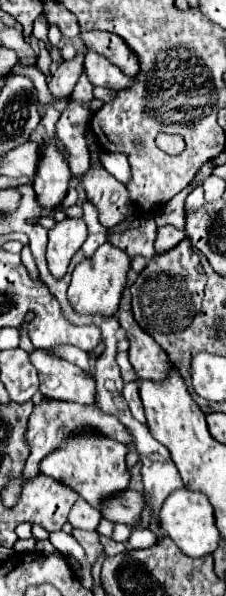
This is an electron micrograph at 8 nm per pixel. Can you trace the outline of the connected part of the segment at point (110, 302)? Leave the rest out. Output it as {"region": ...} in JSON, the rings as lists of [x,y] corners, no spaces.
{"region":[[[104,243],[96,249],[96,253],[90,259],[84,259],[76,265],[72,273],[72,283],[68,287],[68,301],[80,315],[102,315],[102,317],[114,317],[118,313],[120,295],[126,287],[130,271],[130,257],[114,247],[112,243]]]}

